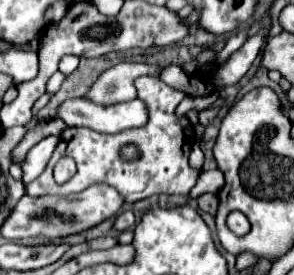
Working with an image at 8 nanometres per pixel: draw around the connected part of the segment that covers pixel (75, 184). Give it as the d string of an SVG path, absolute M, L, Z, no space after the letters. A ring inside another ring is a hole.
M138 77L138 79L134 79L134 85L138 89L138 99L148 105L148 125L144 125L140 129L126 129L116 135L96 133L86 127L64 129L64 133L60 135L60 145L56 147L44 173L26 185L28 195L32 195L32 197L72 195L72 193L86 189L92 183L112 185L126 199L126 203L134 203L134 201L140 201L140 199L152 197L152 195L162 195L162 193L188 195L188 191L196 185L200 171L192 169L188 163L188 153L194 143L194 129L186 119L176 117L176 107L186 95L168 87L158 77ZM120 143L136 145L140 157L132 159L132 161L124 161L120 157ZM60 151L62 151L62 155L74 157L74 161L78 165L78 173L62 185L58 185L52 177L52 167L60 159Z

